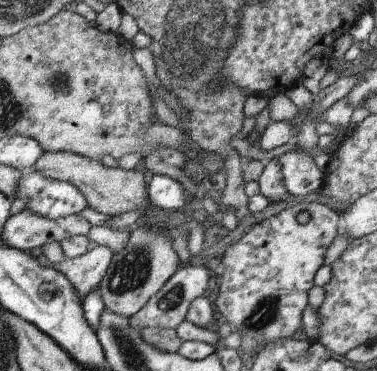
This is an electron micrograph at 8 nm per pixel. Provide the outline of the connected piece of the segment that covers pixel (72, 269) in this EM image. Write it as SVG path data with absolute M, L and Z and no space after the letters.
M91 244L86 253L74 259L64 256L64 260L58 264L49 263L43 255L36 259L42 265L49 265L50 268L55 267L59 272L62 272L73 285L81 302L85 293L98 286L111 257L111 250L107 246Z

